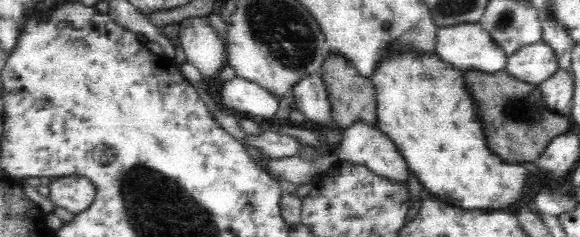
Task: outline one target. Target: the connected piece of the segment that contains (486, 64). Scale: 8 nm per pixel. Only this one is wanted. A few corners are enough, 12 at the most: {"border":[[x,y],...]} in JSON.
{"border":[[479,22],[437,29],[435,53],[462,72],[504,69]]}

